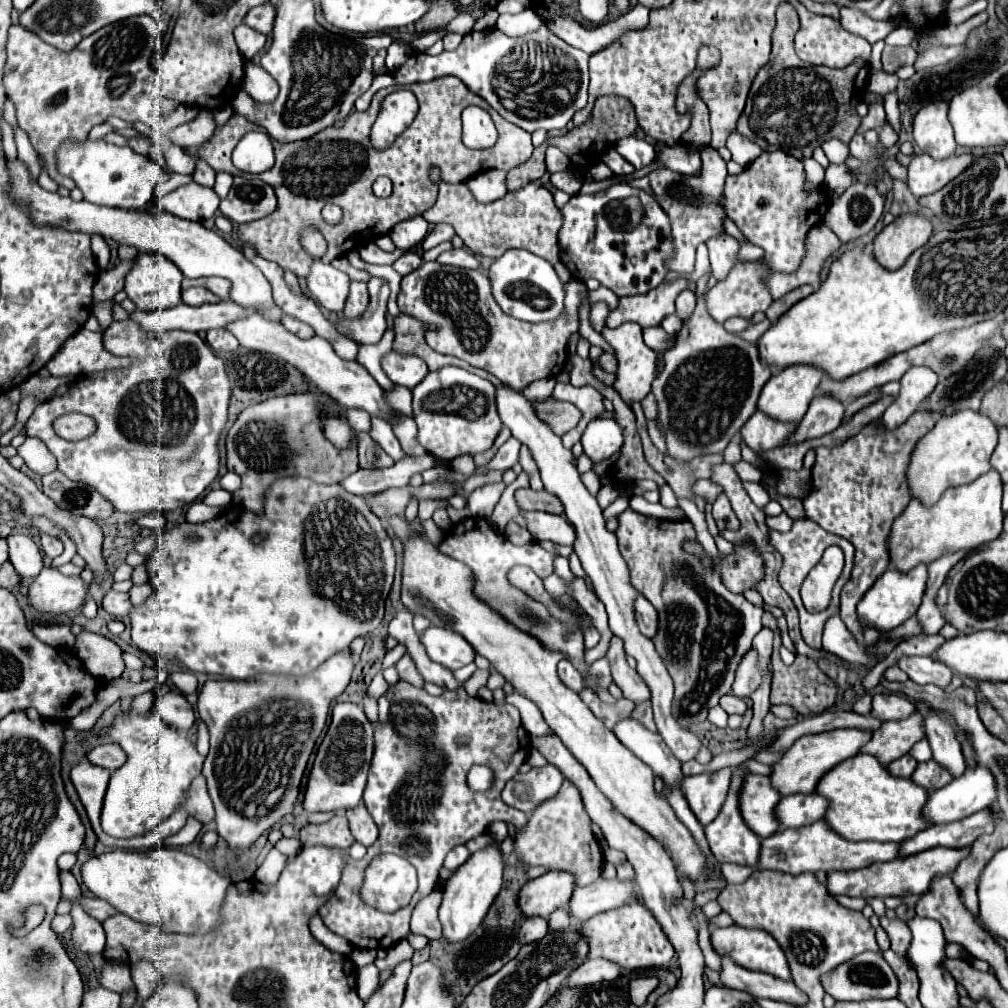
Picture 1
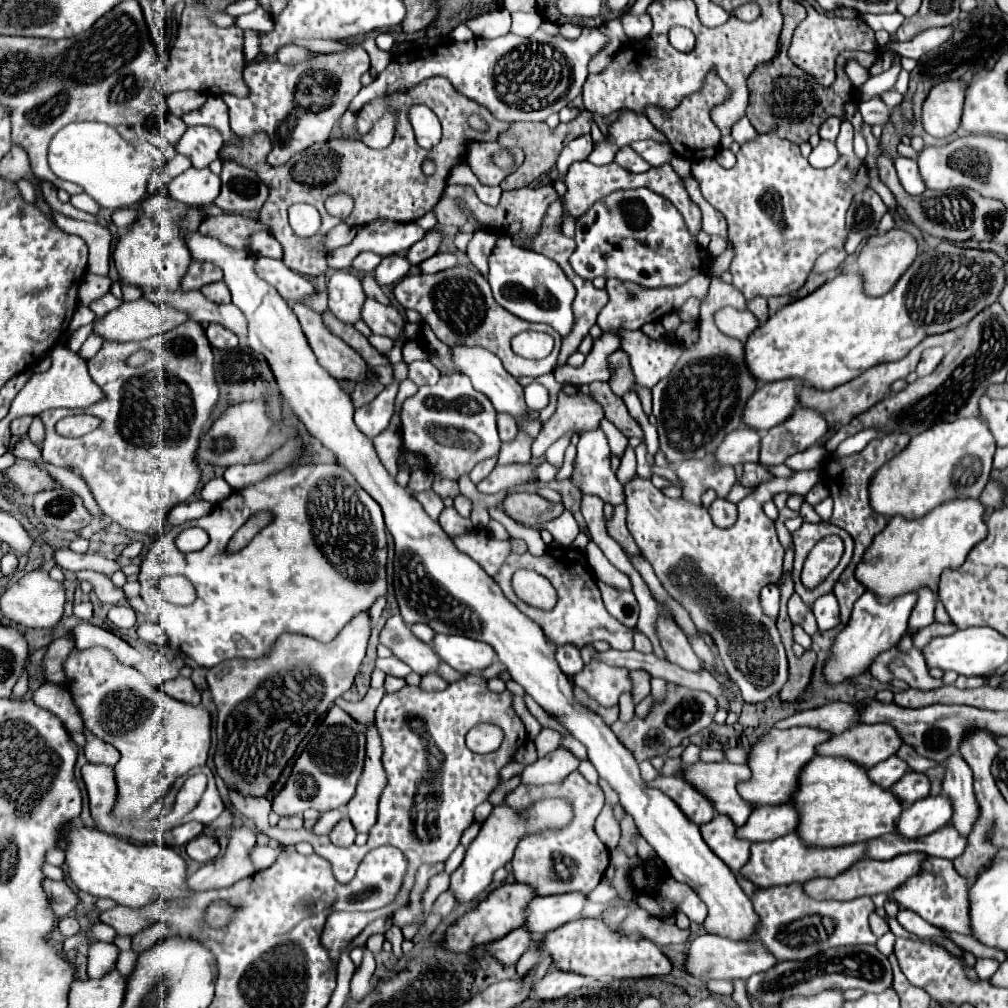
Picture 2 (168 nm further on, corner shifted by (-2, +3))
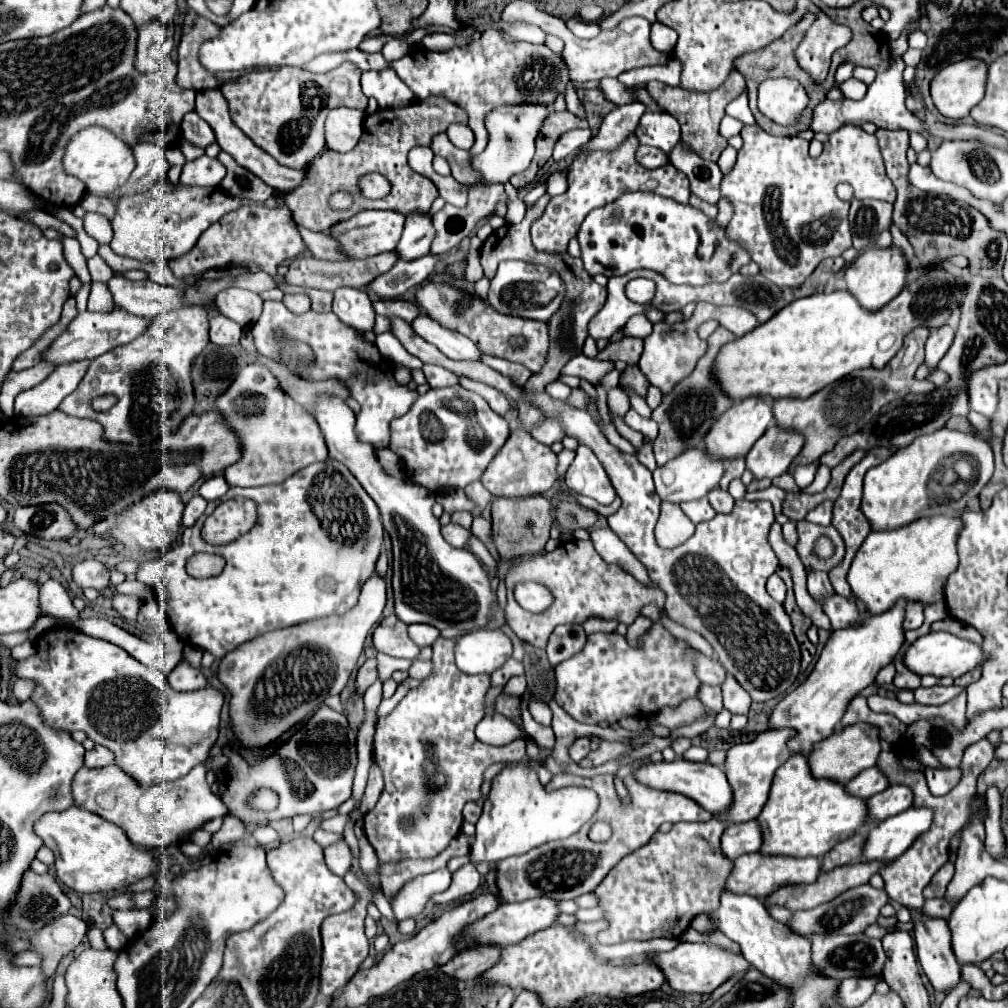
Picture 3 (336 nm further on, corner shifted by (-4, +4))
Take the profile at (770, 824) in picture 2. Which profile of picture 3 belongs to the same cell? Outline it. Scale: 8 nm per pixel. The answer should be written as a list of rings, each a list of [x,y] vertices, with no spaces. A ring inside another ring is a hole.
[[[748,821],[744,825],[730,825],[724,829],[720,839],[720,851],[730,861],[734,861],[744,853],[758,851],[760,845],[762,845],[762,833],[756,821]]]

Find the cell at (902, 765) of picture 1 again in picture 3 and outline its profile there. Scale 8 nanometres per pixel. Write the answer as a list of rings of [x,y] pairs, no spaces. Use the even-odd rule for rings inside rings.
[[[872,767],[872,769],[862,771],[858,777],[850,779],[844,789],[846,789],[846,793],[850,793],[854,797],[868,799],[868,797],[884,791],[886,787],[888,787],[888,779],[876,767]]]

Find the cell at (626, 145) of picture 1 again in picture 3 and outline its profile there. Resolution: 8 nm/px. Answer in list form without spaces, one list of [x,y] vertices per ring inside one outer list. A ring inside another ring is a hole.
[[[646,111],[640,117],[636,135],[642,145],[652,145],[652,147],[658,147],[658,149],[670,153],[680,139],[680,123],[668,113]]]

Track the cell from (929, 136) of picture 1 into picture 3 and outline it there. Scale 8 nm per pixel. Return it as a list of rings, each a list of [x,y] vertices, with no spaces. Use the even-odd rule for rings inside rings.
[[[974,57],[944,67],[930,83],[936,109],[950,119],[964,119],[984,97],[988,67]]]

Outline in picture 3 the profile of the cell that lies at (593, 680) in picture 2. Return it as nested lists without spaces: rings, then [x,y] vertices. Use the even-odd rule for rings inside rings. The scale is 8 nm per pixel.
[[[654,621],[652,627],[638,637],[636,647],[628,643],[626,635],[620,635],[616,631],[588,635],[588,641],[580,653],[554,667],[554,681],[556,681],[556,691],[554,691],[556,703],[572,719],[590,725],[598,725],[602,721],[616,723],[624,717],[648,719],[664,707],[678,707],[684,699],[696,697],[700,689],[700,681],[696,677],[696,665],[694,665],[694,649],[686,641],[676,639],[668,629],[664,629],[660,621]]]

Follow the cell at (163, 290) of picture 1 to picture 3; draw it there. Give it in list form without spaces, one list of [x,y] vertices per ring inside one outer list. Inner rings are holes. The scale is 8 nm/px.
[[[158,181],[144,193],[128,193],[118,197],[116,215],[110,219],[114,237],[110,249],[118,255],[132,257],[144,263],[170,261],[188,253],[198,237],[224,213],[230,213],[242,205],[240,197],[226,193],[222,187],[184,187]]]

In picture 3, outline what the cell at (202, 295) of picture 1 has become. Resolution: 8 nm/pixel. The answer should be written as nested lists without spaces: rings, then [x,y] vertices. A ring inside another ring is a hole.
[[[224,289],[216,297],[216,307],[228,319],[240,323],[242,327],[250,327],[262,313],[262,297],[244,289]]]

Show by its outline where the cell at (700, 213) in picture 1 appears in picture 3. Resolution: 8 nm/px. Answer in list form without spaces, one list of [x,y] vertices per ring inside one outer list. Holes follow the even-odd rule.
[[[630,133],[627,140],[614,151],[582,151],[580,155],[574,157],[572,165],[568,167],[568,191],[564,195],[552,197],[542,217],[532,223],[532,243],[536,251],[566,253],[568,243],[572,237],[576,237],[584,217],[598,205],[606,205],[618,199],[624,193],[624,189],[658,193],[678,203],[688,203],[690,197],[688,177],[684,177],[684,173],[680,173],[670,163],[658,169],[642,167],[636,161],[636,149],[639,145],[636,133]]]

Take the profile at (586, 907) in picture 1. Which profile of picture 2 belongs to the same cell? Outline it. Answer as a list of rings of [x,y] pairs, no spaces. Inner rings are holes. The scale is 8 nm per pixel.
[[[568,892],[556,896],[538,896],[530,904],[530,914],[526,918],[526,928],[532,934],[546,934],[558,926],[580,916],[586,904],[584,892]]]

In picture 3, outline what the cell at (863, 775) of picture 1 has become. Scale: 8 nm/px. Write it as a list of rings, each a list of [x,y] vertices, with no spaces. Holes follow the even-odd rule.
[[[792,755],[772,779],[770,797],[756,817],[762,829],[762,855],[824,857],[836,841],[844,841],[866,823],[866,801],[844,793],[844,785],[828,779],[814,779],[804,755]]]

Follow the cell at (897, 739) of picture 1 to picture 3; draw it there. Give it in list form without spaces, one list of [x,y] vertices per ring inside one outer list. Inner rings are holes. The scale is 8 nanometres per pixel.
[[[856,723],[856,725],[844,727],[840,733],[832,733],[828,739],[820,741],[814,747],[814,751],[808,755],[808,767],[816,779],[830,779],[830,781],[838,781],[838,783],[848,783],[860,771],[874,767],[878,753],[880,753],[878,729],[872,725],[866,725],[866,723]]]

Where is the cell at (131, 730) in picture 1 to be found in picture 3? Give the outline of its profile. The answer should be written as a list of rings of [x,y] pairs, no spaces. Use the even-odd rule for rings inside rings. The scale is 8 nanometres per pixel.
[[[56,625],[36,639],[36,651],[28,659],[16,661],[14,675],[20,679],[32,679],[36,689],[30,701],[40,709],[42,721],[52,729],[84,731],[94,743],[104,745],[114,753],[114,763],[132,775],[140,785],[156,785],[160,781],[174,781],[184,777],[192,767],[200,765],[218,737],[220,709],[224,705],[224,693],[216,687],[204,687],[198,691],[178,693],[168,685],[166,675],[158,669],[140,665],[124,649],[84,635],[72,625]]]

